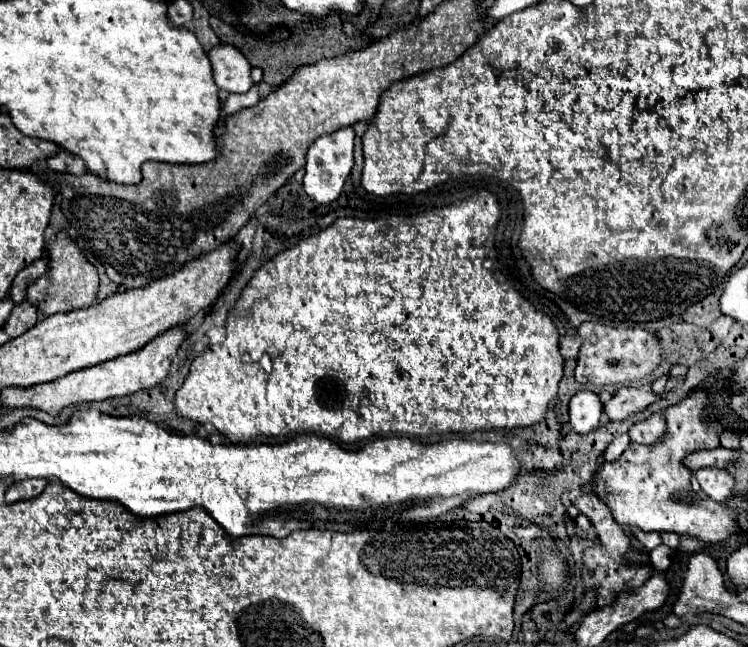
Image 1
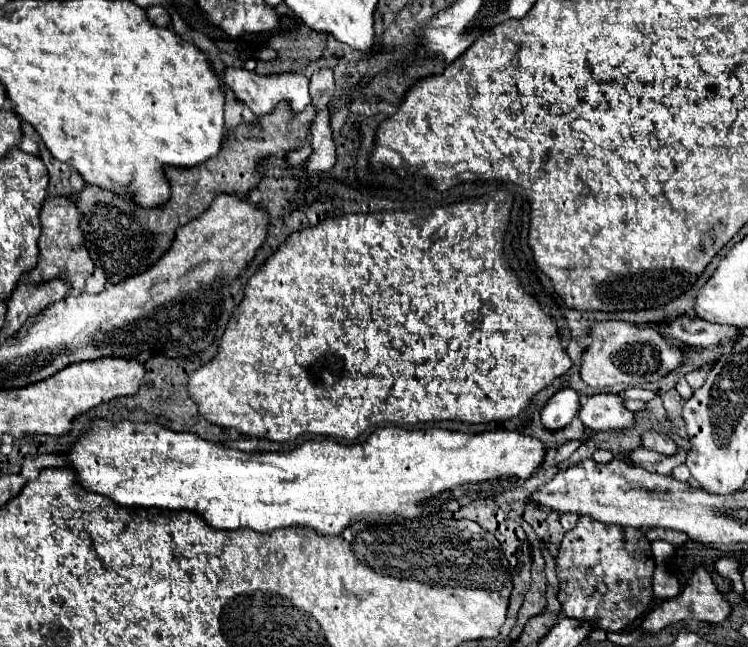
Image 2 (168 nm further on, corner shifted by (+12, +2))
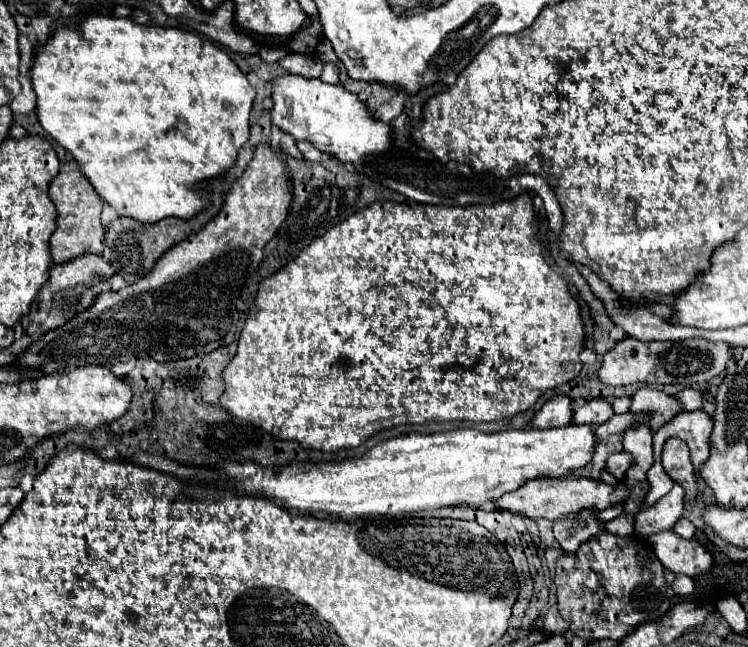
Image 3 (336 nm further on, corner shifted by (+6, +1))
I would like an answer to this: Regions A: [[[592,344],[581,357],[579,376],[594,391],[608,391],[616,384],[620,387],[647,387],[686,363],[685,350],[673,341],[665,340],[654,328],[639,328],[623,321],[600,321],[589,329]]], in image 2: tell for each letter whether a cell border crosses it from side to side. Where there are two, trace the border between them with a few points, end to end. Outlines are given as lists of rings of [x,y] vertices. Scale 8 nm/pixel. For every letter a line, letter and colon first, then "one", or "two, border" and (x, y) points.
A: one

